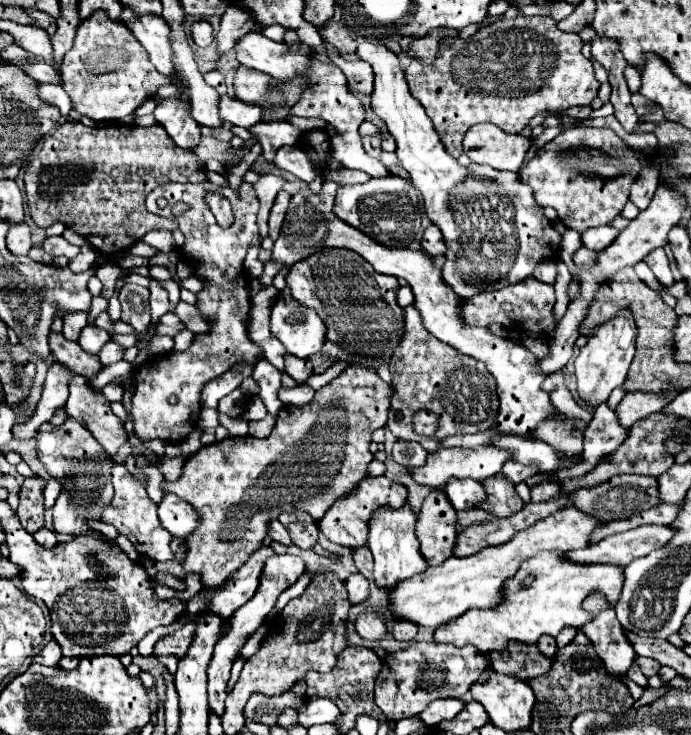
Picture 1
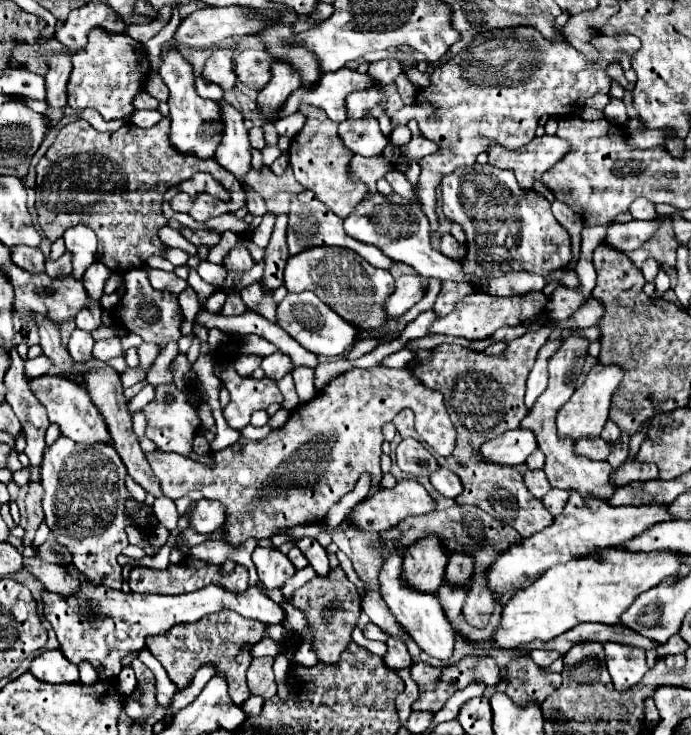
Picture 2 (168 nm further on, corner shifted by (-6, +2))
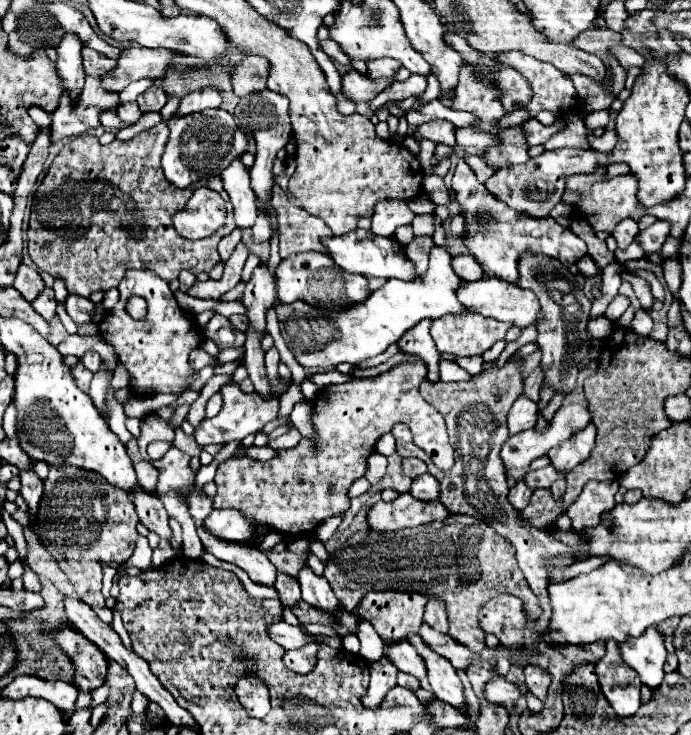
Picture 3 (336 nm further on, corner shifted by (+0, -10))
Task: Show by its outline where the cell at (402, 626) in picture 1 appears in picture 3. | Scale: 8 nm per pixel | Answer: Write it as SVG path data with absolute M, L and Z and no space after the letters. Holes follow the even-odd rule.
M381 658L373 662L369 668L371 668L371 682L369 682L371 686L363 694L363 702L365 702L365 708L379 708L385 694L397 684L399 670L391 664L389 658Z

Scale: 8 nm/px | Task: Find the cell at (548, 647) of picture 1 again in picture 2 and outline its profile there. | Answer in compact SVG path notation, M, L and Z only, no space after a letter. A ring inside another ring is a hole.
M533 650L531 652L531 658L535 660L535 664L539 666L549 666L555 658L559 658L559 652L547 652L547 650Z

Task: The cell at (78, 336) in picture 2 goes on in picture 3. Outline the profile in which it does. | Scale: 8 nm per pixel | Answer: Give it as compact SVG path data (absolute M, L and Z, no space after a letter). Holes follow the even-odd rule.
M79 362L73 370L73 378L75 378L75 382L77 382L77 386L83 390L83 392L87 392L89 390L89 382L91 382L91 378L93 378L93 374Z

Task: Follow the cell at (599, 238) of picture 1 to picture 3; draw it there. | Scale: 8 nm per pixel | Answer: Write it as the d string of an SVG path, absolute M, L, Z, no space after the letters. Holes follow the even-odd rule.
M657 220L651 224L647 230L637 234L637 240L647 252L659 252L663 248L663 242L669 236L669 222L667 220Z

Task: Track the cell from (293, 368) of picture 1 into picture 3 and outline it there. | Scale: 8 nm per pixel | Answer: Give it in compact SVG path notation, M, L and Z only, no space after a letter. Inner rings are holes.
M299 402L299 404L295 404L295 408L291 412L291 424L301 432L303 438L307 438L315 444L317 432L311 424L311 416L313 416L313 406L309 402Z

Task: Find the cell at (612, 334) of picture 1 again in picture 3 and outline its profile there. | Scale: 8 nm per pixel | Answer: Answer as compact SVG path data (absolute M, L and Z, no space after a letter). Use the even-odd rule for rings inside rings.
M589 424L585 430L577 432L571 440L561 442L557 448L549 450L547 456L551 460L551 466L563 474L571 472L577 464L581 464L589 456L593 442L595 442L595 426Z

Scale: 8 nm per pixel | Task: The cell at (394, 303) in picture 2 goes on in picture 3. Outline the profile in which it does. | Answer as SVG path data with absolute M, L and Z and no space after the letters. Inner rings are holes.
M433 246L433 258L421 280L387 280L365 300L343 310L321 310L301 300L293 304L277 304L275 310L281 322L281 334L297 362L305 368L333 368L341 362L355 364L381 354L425 318L435 320L447 314L457 316L467 312L457 300L457 284L461 284L461 278L451 268L451 254Z

